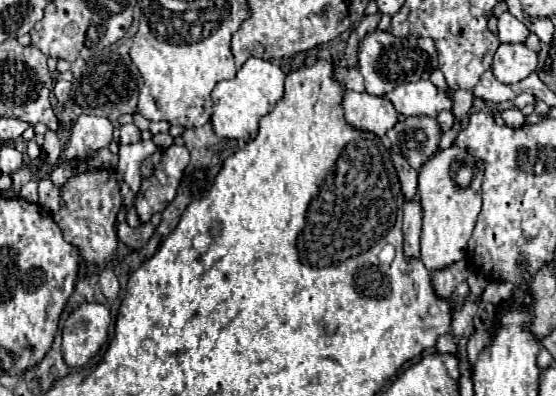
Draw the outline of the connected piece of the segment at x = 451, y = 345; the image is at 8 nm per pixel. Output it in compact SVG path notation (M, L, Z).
M447 333L447 335L441 335L437 339L437 351L439 353L455 353L457 351L457 345L455 345L455 339L453 339L453 333Z

